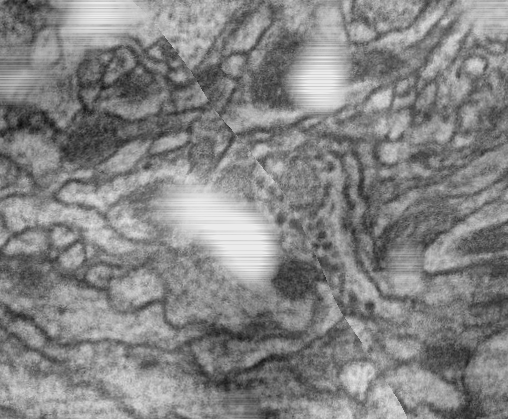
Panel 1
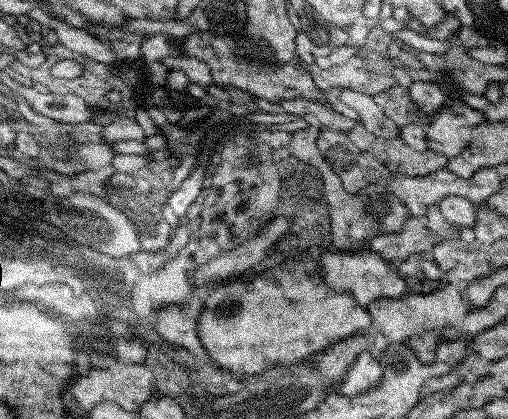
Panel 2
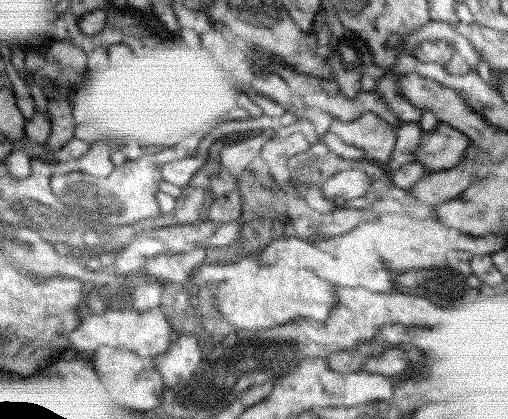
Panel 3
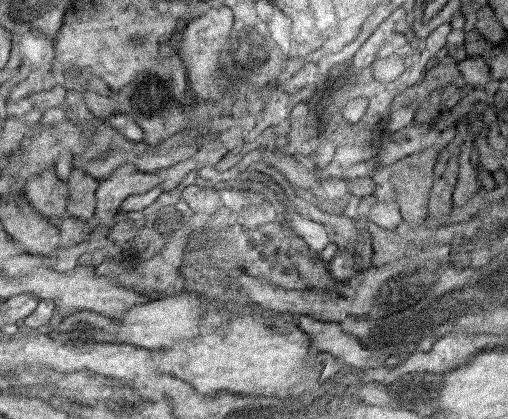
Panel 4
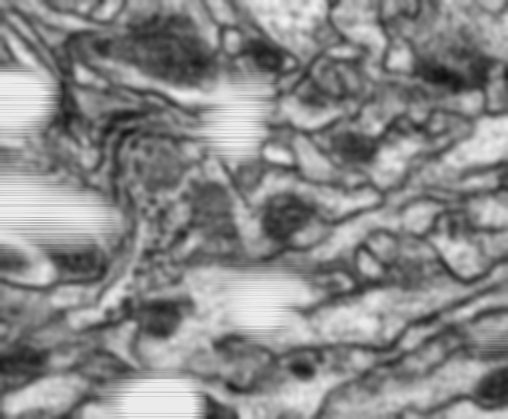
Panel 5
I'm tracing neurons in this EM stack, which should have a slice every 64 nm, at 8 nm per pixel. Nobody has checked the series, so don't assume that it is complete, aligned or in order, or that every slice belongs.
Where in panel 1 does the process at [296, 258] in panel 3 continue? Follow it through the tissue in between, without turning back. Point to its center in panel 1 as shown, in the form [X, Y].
[128, 294]

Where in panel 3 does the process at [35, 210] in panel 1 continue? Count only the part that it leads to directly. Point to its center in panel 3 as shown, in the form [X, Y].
[398, 243]

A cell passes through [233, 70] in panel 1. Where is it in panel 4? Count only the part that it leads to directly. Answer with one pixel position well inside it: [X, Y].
[179, 69]

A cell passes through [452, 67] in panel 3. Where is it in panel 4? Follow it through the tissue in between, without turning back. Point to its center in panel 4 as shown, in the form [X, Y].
[15, 110]

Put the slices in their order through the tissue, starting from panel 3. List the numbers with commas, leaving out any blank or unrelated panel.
3, 4, 2, 5, 1

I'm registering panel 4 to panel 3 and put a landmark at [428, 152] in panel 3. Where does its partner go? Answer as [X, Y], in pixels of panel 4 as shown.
[61, 206]

